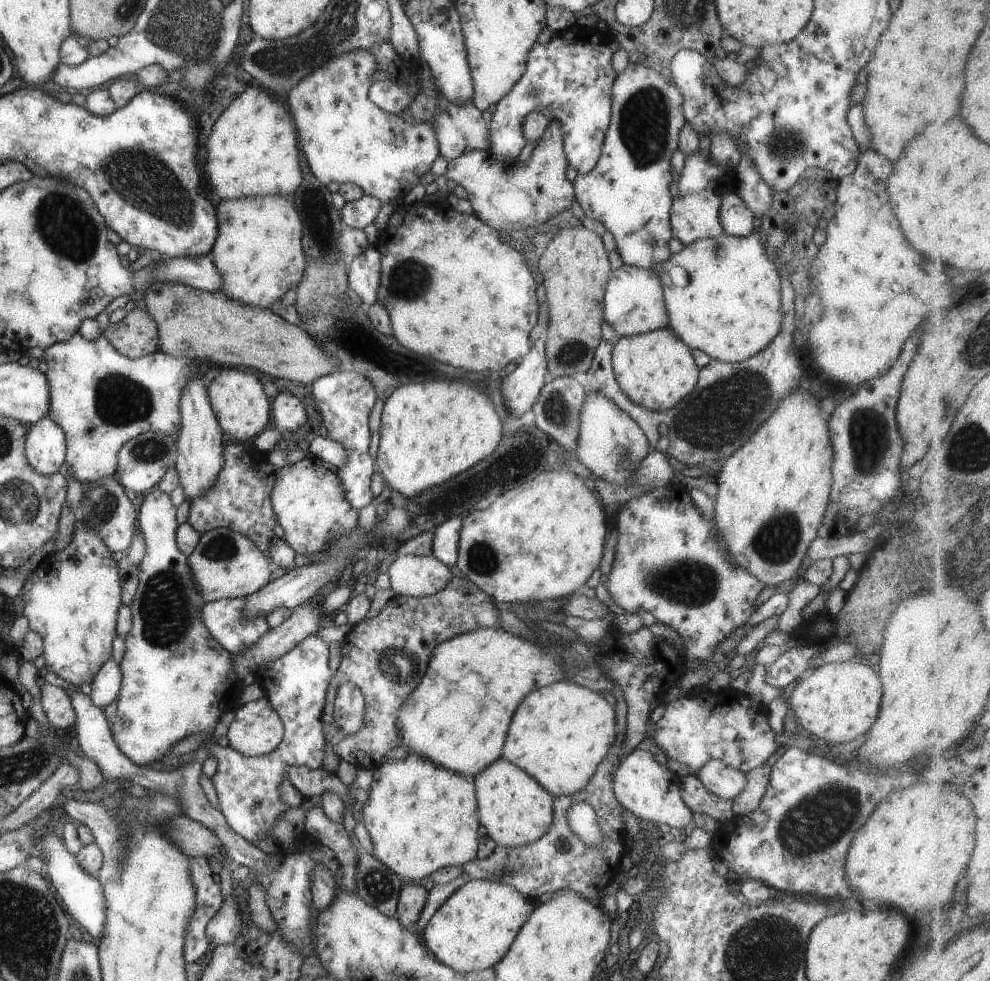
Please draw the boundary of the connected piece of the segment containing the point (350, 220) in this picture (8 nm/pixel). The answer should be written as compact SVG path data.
M364 195L355 201L345 201L341 208L340 220L351 229L363 229L373 223L381 210L381 202L373 196Z

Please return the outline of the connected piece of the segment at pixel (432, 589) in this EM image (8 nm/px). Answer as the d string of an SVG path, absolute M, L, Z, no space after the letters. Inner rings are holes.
M399 556L387 570L395 595L419 597L435 594L452 578L450 568L431 556Z

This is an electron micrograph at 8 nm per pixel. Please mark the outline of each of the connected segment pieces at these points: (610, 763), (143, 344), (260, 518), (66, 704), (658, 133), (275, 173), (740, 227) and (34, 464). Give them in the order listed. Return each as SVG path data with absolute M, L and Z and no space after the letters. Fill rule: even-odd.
M623 739L620 743L616 740L613 742L604 760L597 766L593 777L585 788L571 795L552 798L551 825L547 833L543 834L539 840L517 848L496 846L486 858L478 859L476 857L461 865L461 874L455 880L451 880L447 884L434 884L427 891L427 900L423 904L423 910L419 912L418 921L415 922L415 933L422 934L425 924L431 919L434 912L439 909L439 906L457 888L461 888L469 880L487 880L487 882L497 882L497 884L511 886L526 901L534 901L546 892L553 893L559 890L569 890L569 892L575 892L577 895L582 894L584 898L589 900L602 898L603 889L621 873L620 862L624 856L623 840L621 840L624 830L621 820L623 806L615 799L612 788L613 776L611 775L613 768L617 766L619 756L623 754L621 746L623 746ZM580 801L587 802L595 810L599 830L603 834L603 840L601 840L601 844L597 848L583 847L581 840L577 840L577 836L569 830L567 816L565 816L567 808L573 802Z
M136 307L123 320L108 323L102 336L116 352L130 359L158 351L156 323L147 312Z
M233 442L223 449L223 465L217 476L215 476L215 482L211 488L203 490L201 496L195 496L190 501L189 517L186 523L191 526L200 536L210 529L216 527L229 528L235 530L239 534L243 534L245 538L249 538L260 552L263 552L264 556L269 556L269 544L275 537L273 534L273 526L275 526L275 514L273 513L269 494L275 481L275 474L277 469L266 462L267 454L259 453L253 450L254 446L251 446L249 442L242 444L240 442Z
M44 683L40 688L41 706L51 728L68 732L75 727L75 710L66 690Z
M627 64L625 70L617 74L617 78L613 84L611 84L611 116L609 118L609 126L607 126L607 132L603 137L599 160L595 162L593 170L589 170L587 174L577 174L572 181L572 188L574 193L574 200L580 204L583 213L587 218L597 220L604 225L606 230L609 230L615 238L615 249L623 261L623 265L629 265L637 268L643 268L645 270L653 270L656 263L663 263L670 256L669 240L672 238L672 231L670 228L669 212L671 207L671 194L669 194L669 184L671 184L671 168L670 159L673 152L678 146L678 133L686 122L683 117L683 96L681 92L672 84L670 80L665 80L661 74L658 74L655 70L646 68L641 64Z
M249 88L243 90L230 104L219 114L217 120L209 122L210 128L207 140L202 146L205 149L205 168L207 184L221 200L235 198L261 198L263 196L285 196L291 197L299 187L302 180L299 168L298 139L295 126L290 112L285 110L281 104L270 93L260 88Z
M727 192L721 198L719 221L724 234L737 237L748 236L755 231L757 223L753 212L733 192Z
M48 417L28 426L26 458L31 468L43 476L58 473L64 464L66 441L63 430Z

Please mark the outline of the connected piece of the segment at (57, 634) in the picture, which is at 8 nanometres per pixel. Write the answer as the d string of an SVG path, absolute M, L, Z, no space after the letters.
M76 520L71 542L59 552L52 552L43 558L32 570L19 590L23 606L23 616L29 623L28 631L42 638L42 656L45 669L77 690L82 684L91 684L99 668L110 658L112 641L116 636L116 615L120 602L121 586L116 562L110 558L111 552L99 540L93 529L87 530L83 522Z

